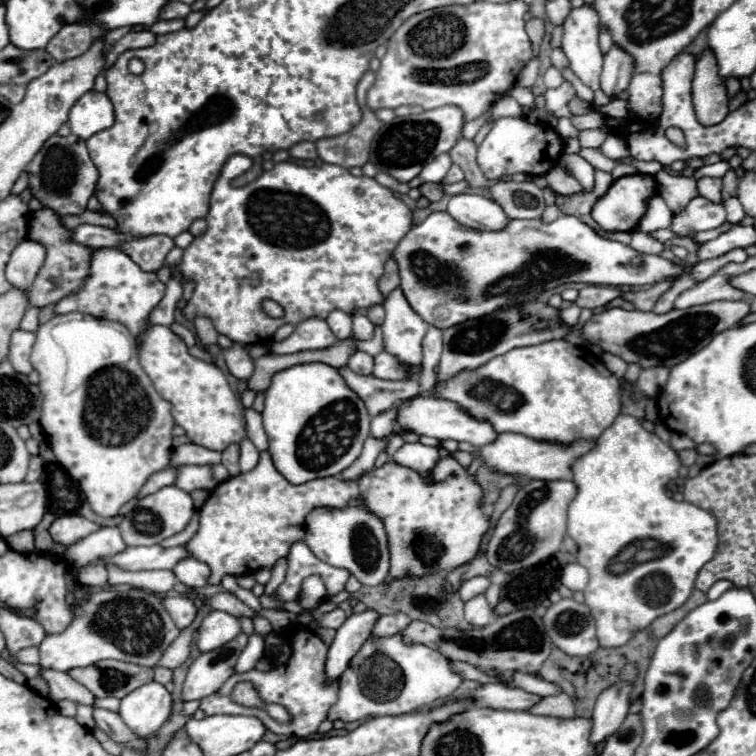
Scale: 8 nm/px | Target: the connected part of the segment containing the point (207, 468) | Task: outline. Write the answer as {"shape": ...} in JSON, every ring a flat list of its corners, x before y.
{"shape":[[188,465,179,468,175,485,185,493,191,493,195,489,213,491,213,487,217,487,217,481,213,477,213,465]]}

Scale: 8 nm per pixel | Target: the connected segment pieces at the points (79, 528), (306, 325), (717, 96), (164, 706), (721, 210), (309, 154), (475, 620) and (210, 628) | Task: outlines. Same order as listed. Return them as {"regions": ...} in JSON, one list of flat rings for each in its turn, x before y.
{"regions":[[[81,515,57,517,49,527,49,533,51,533,53,541,63,545,63,547,69,547,69,545,81,541,83,537,87,537,95,531,99,531,99,525,81,517]],[[307,319,297,325,297,329,283,341,273,343,271,353,299,353,305,349,327,349,339,343,333,331,323,319]],[[703,49,695,63,693,79,693,107,701,125,715,125,729,113,727,87,717,71,713,51]],[[145,683,121,699,119,715,137,737,155,733,171,713,171,693,161,683]],[[695,197,683,213,673,217,671,223,671,231,687,237,689,233,697,233,697,231,707,231,707,229,715,229,721,223,725,223,725,207,723,203,711,203,705,197]],[[301,141,301,143,297,143,297,145,293,145,291,149,289,149,289,155,293,157,293,159,301,159,301,161,305,161,305,159,317,159,317,151,315,151,315,143,311,143,311,141]],[[477,595,465,603,465,619,475,627,485,627,491,619,491,607,485,595]],[[213,611,203,619,201,627,197,629,197,647,199,651,213,651,235,639,239,633,241,623,237,617,225,611]]]}

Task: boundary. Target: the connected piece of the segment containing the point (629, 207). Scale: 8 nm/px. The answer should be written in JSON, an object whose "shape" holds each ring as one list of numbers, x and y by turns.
{"shape":[[635,173,619,177,607,193,593,205,591,217,605,231,637,231,649,195,657,193,657,183,651,175]]}

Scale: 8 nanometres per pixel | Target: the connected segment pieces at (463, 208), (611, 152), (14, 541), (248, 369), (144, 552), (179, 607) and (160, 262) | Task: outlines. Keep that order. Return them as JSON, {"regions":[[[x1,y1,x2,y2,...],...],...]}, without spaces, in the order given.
{"regions":[[[471,193,453,195,447,213,461,225,477,231,503,231,511,221,493,199]],[[609,135,607,141,601,145,601,149,607,157,611,159,621,159,621,157,627,157,629,155,629,149,627,149,627,143,623,137,617,137,617,135]],[[19,531,17,535,9,535,7,537,7,543,13,551,19,551,19,553,31,553,33,551,33,541,35,541,35,535,33,531]],[[233,343,231,349,223,351,223,355,225,355,225,363,227,363,229,373,239,381,247,381,249,375,253,373,253,361,251,361,245,345]],[[151,545,151,547,127,547,123,553,117,553,115,557,109,557,105,561,93,561,93,563,115,563,121,569,129,569,129,571,173,569,185,557,189,557,185,545,171,547,171,549,165,549,161,545]],[[165,597,163,605,179,629,185,629,195,619,197,607,187,597]],[[149,235,137,239,125,239,121,251,129,255,141,271,159,271,165,265,165,255,175,247,173,239,167,235]]]}

